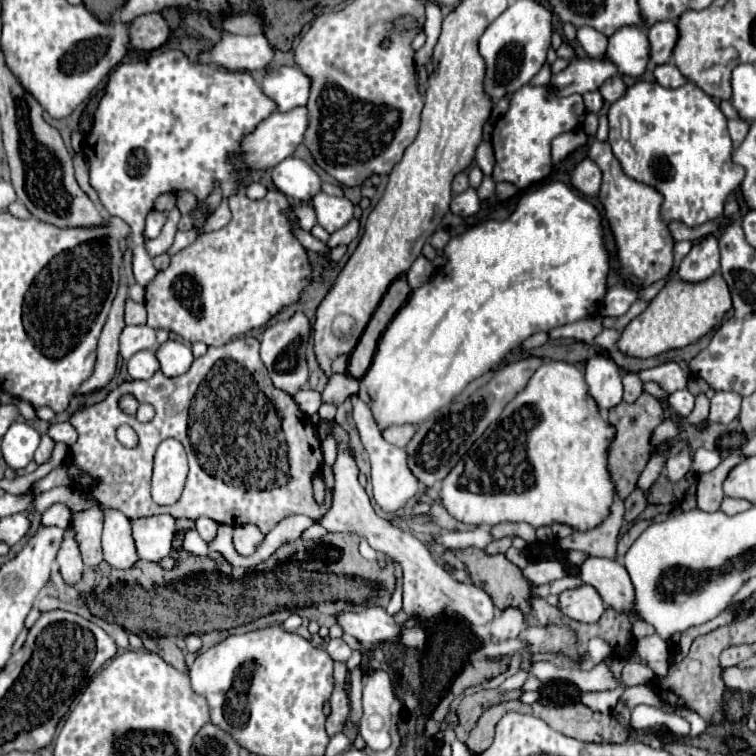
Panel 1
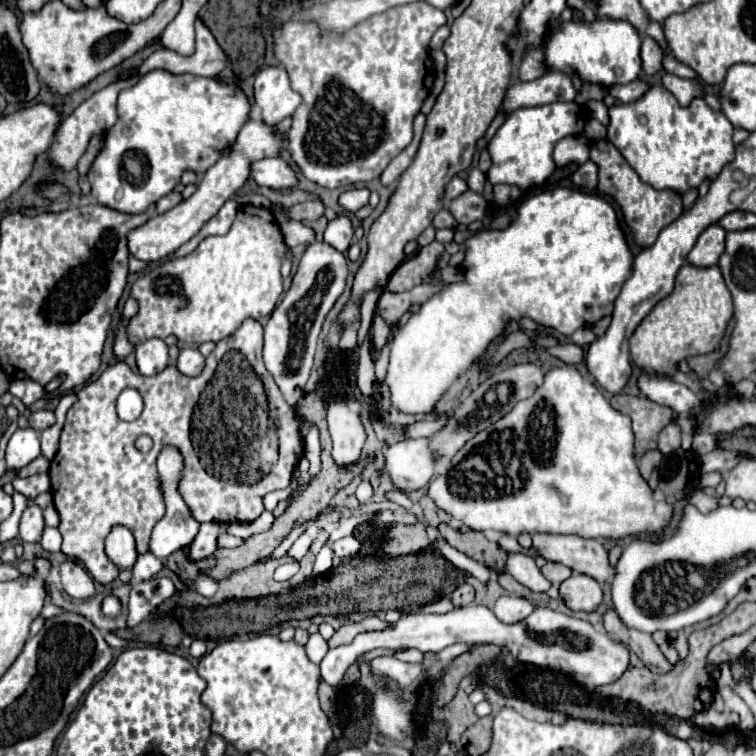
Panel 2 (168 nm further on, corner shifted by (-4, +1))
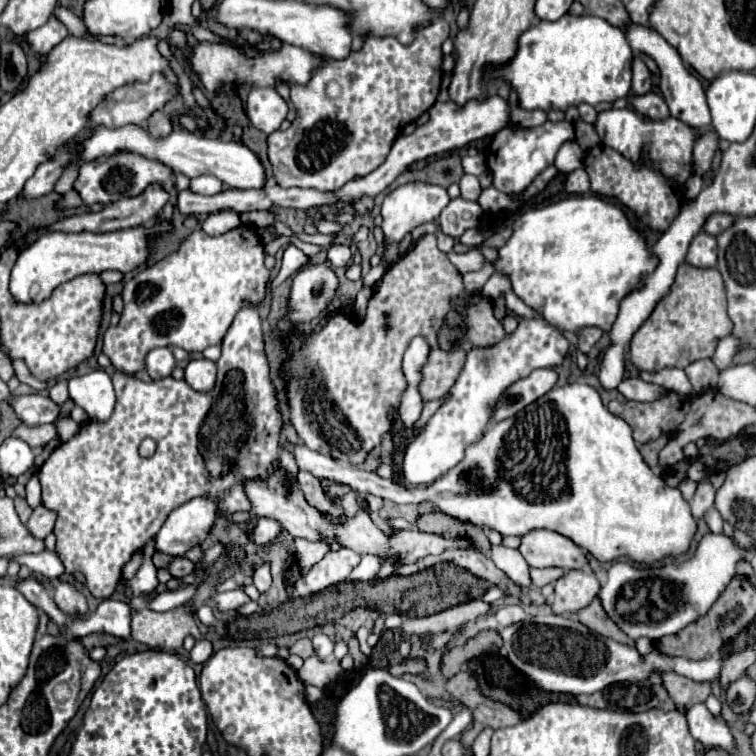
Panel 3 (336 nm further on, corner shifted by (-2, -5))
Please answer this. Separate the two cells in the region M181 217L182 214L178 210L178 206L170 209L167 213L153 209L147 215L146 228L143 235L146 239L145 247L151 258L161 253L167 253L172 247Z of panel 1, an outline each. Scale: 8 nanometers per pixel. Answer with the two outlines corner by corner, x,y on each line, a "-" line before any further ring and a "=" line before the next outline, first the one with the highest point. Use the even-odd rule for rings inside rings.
178,206
167,212
166,222
162,226
160,235
156,239
150,239
145,241
145,247
148,251
148,255
151,258
160,255
161,253
167,253
172,247
172,243
176,235
178,222
180,221
182,214
178,210
=
154,209
147,215
147,219
145,221
146,228
143,233
146,240
156,239
156,237
160,235
162,226
164,226
164,222
166,222
166,218
167,213

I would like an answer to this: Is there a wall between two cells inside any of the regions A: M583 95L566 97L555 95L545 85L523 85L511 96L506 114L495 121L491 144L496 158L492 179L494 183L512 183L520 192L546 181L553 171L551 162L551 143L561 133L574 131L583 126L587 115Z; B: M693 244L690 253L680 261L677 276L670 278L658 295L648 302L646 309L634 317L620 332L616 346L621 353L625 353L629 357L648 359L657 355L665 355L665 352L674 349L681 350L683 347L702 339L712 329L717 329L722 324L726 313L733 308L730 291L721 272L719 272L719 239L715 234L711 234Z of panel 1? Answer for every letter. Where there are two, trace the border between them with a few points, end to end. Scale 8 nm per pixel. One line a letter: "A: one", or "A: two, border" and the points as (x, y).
A: one
B: two, border (718, 272), (714, 272), (706, 278), (695, 282), (684, 280), (677, 276)

